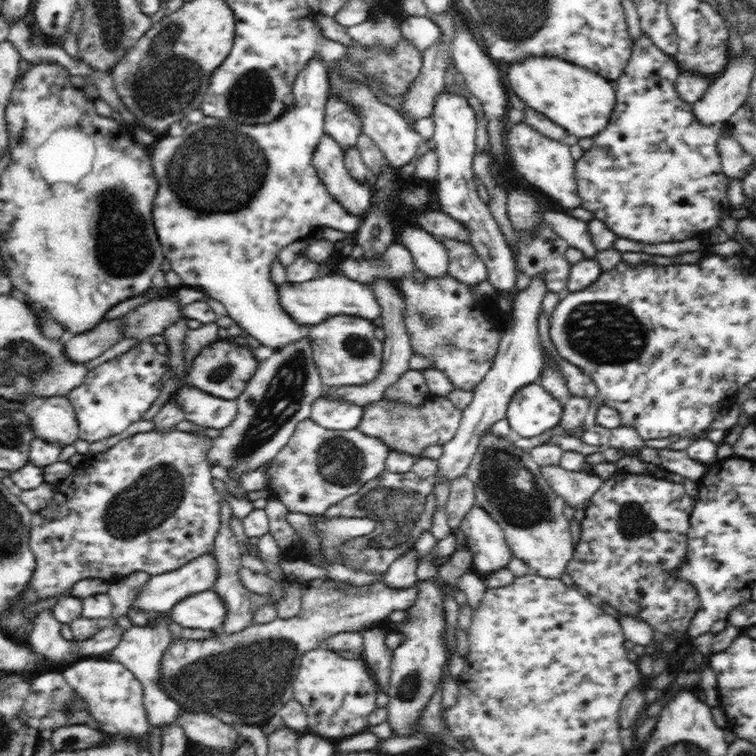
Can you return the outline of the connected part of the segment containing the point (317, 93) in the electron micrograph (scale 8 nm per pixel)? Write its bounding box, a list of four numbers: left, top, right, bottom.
[148,56,362,350]

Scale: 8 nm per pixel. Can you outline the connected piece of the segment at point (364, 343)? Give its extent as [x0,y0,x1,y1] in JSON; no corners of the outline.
[311,315,383,386]

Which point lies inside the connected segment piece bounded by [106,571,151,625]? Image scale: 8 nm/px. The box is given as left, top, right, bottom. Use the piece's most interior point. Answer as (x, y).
(122, 594)

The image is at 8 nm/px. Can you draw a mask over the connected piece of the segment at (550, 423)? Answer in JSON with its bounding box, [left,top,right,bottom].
[505,382,563,438]

